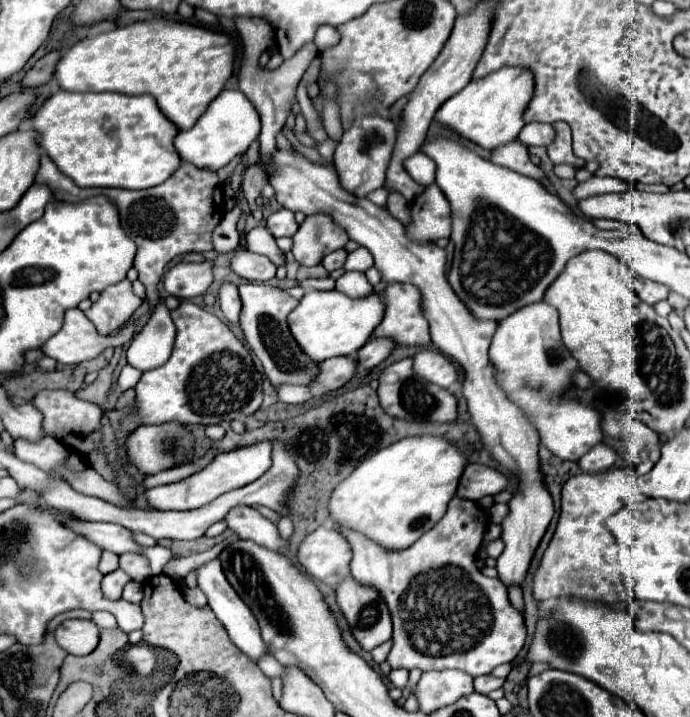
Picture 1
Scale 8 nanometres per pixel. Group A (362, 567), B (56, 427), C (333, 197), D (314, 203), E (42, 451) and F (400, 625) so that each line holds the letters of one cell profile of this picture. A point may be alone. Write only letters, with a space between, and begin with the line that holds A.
A F
B
C D
E

